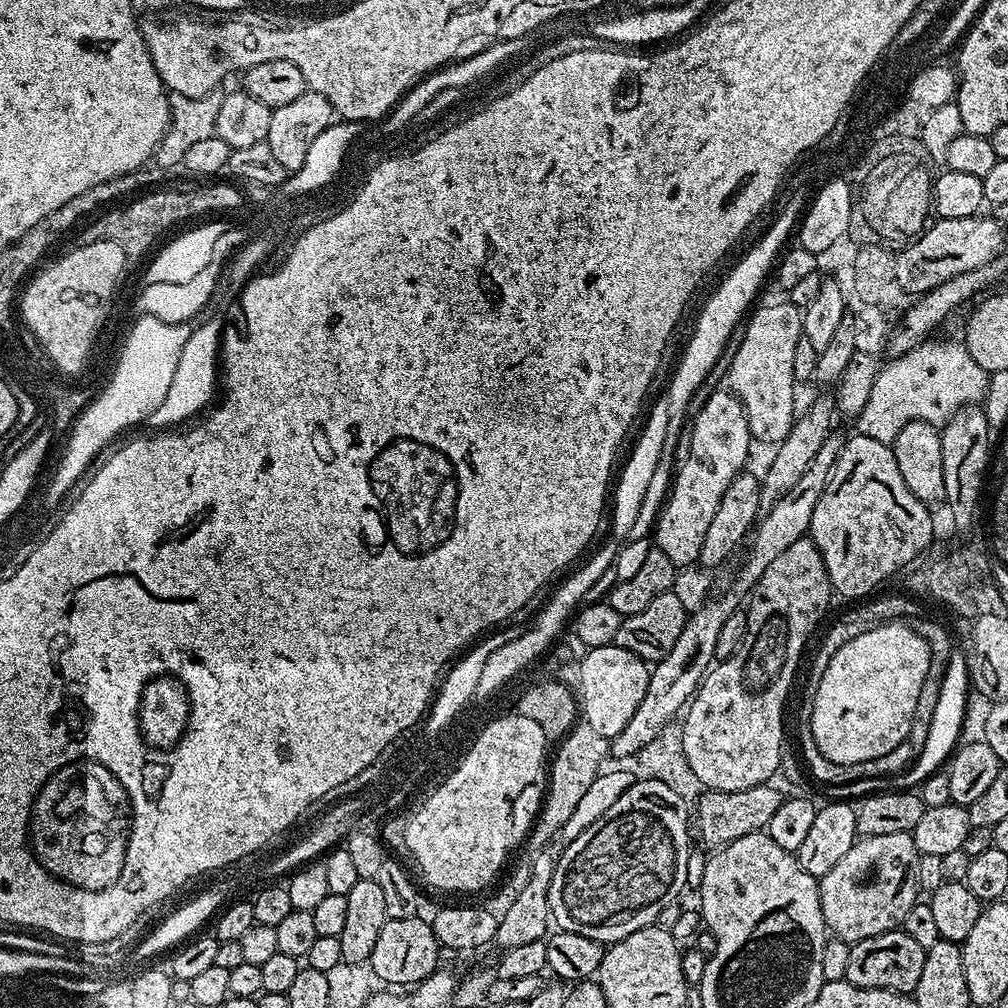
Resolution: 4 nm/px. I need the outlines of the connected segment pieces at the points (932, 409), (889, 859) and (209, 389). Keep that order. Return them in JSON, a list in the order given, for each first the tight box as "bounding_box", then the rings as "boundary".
[{"bounding_box":[854,338,990,445],"boundary":[[[929,338],[920,344],[914,350],[910,350],[906,354],[897,356],[894,359],[891,359],[888,365],[884,364],[883,367],[879,369],[879,372],[876,376],[876,381],[874,386],[871,387],[870,398],[866,401],[866,406],[862,409],[862,412],[854,420],[854,425],[856,425],[855,431],[859,435],[865,436],[866,438],[874,438],[874,442],[882,442],[886,445],[892,445],[894,438],[898,438],[898,430],[902,430],[902,426],[906,426],[910,422],[915,420],[921,420],[927,424],[935,424],[937,426],[943,426],[950,417],[953,416],[958,409],[966,407],[968,404],[975,404],[977,402],[983,401],[987,391],[988,391],[988,382],[990,379],[989,373],[982,370],[982,366],[978,366],[978,362],[974,362],[974,358],[970,358],[970,350],[966,350],[966,346],[962,342],[957,342],[956,344],[952,340],[936,340],[937,338]]]},{"bounding_box":[819,832,920,946],"boundary":[[[911,832],[857,839],[856,845],[846,850],[846,855],[838,861],[838,866],[830,874],[819,877],[825,929],[850,946],[862,938],[874,938],[874,934],[897,931],[918,902],[920,857]]]},{"bounding_box":[148,316,223,430],"boundary":[[[214,316],[193,327],[186,348],[179,355],[178,367],[169,375],[166,396],[149,416],[148,424],[154,427],[151,429],[164,430],[181,425],[178,423],[198,413],[211,400],[215,390],[217,393],[223,325],[223,318]]]}]

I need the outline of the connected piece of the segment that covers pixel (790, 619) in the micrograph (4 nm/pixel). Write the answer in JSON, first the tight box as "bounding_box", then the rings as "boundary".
{"bounding_box":[682,538,834,790],"boundary":[[[805,538],[794,542],[794,546],[790,546],[790,550],[778,554],[778,558],[774,558],[774,562],[770,562],[770,566],[766,566],[762,578],[757,582],[756,587],[753,588],[750,593],[750,599],[752,599],[752,605],[747,605],[746,608],[748,613],[748,632],[744,635],[744,643],[741,644],[740,648],[729,660],[721,660],[715,666],[709,668],[708,675],[704,677],[704,681],[702,681],[699,688],[696,689],[695,696],[692,697],[682,716],[682,744],[686,760],[688,760],[690,768],[694,770],[694,774],[697,775],[700,785],[708,790],[746,790],[748,787],[767,784],[768,779],[770,779],[772,775],[781,771],[780,755],[784,752],[784,703],[788,700],[788,691],[792,688],[792,679],[796,676],[796,667],[800,664],[800,655],[804,652],[804,643],[807,642],[808,635],[815,630],[816,623],[820,620],[820,615],[828,608],[828,603],[834,599],[832,583],[828,577],[824,559],[816,543],[810,538]]]}

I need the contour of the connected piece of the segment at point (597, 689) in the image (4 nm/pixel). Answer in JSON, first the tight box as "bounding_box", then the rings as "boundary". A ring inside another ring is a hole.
{"bounding_box":[578,642,650,738],"boundary":[[[614,642],[606,646],[589,648],[579,657],[580,688],[578,687],[578,704],[582,709],[583,723],[594,726],[598,734],[609,738],[617,736],[634,718],[638,706],[642,706],[642,698],[646,698],[646,686],[650,668],[643,660],[639,660],[630,650],[622,650]]]}

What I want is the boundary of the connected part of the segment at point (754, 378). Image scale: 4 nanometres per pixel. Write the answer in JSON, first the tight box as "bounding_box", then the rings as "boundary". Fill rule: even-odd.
{"bounding_box":[727,303,804,446],"boundary":[[[783,303],[768,304],[760,309],[757,307],[747,317],[742,328],[744,337],[728,368],[727,387],[742,402],[750,434],[757,445],[775,446],[782,443],[798,419],[794,349],[798,347],[798,338],[804,331],[804,318],[801,309],[795,304]]]}

